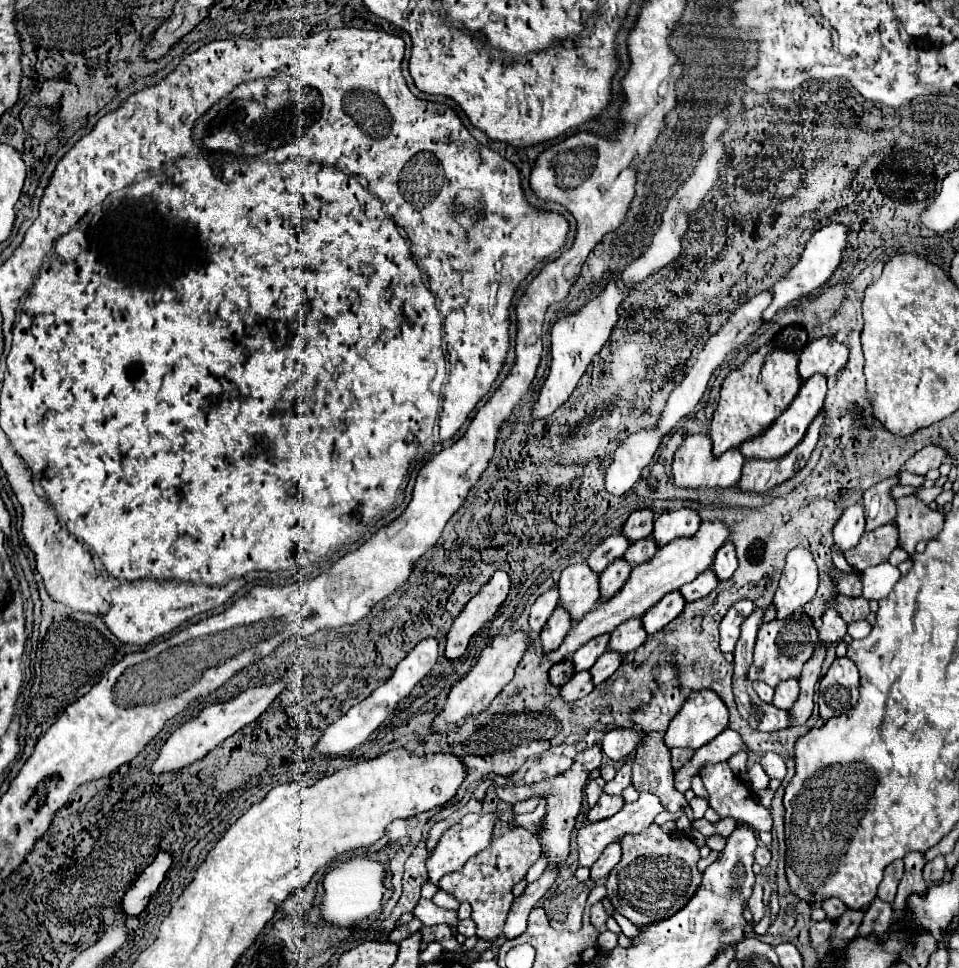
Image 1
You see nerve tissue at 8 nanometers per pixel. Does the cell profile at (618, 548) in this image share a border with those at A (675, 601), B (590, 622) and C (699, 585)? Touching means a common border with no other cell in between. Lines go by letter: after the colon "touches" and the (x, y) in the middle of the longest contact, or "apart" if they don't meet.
A: apart
B: apart
C: apart

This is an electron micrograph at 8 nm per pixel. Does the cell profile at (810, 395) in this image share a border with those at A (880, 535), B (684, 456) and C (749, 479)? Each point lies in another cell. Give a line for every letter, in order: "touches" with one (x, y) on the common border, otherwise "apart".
A: apart
B: touches (741, 453)
C: touches (788, 451)

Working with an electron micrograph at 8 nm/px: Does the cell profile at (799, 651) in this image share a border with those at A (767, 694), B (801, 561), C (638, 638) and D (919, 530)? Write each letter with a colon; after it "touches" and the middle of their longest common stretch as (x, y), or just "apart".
A: touches (765, 683)
B: touches (789, 615)
C: apart
D: apart

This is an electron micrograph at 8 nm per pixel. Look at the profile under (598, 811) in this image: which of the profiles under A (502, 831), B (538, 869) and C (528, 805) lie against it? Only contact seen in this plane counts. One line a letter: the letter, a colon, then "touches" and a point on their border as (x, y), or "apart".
A: apart
B: apart
C: apart

